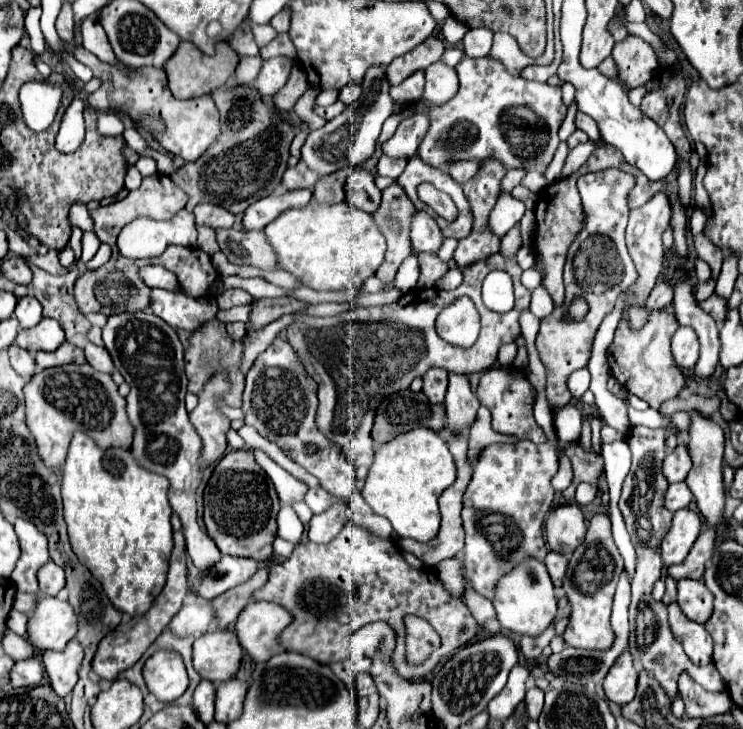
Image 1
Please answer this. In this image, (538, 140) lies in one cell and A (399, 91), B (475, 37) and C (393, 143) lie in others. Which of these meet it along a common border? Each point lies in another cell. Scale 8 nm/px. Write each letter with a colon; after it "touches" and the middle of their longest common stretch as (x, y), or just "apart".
A: touches (412, 103)
B: touches (477, 57)
C: touches (405, 119)

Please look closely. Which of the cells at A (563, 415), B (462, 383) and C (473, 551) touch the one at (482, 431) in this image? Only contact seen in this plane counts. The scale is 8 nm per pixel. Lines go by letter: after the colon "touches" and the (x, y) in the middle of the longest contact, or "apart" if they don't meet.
A: apart
B: touches (474, 420)
C: touches (482, 450)

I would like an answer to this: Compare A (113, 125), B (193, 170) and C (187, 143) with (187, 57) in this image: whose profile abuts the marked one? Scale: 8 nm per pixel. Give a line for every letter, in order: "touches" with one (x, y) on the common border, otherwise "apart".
A: apart
B: touches (219, 87)
C: touches (174, 95)

